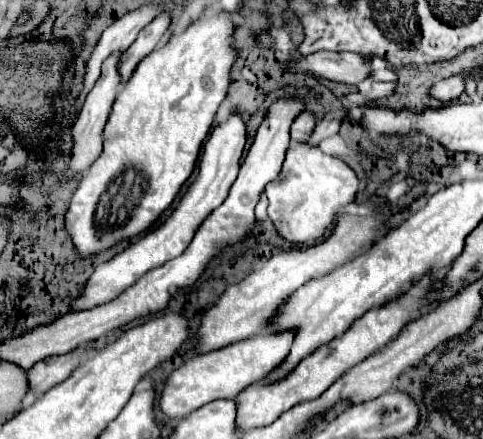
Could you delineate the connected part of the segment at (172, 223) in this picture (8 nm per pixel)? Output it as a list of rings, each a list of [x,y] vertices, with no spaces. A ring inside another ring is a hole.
[[[233,112],[229,116],[229,120],[221,126],[217,126],[211,132],[209,140],[205,142],[201,164],[199,164],[199,176],[189,186],[189,192],[181,198],[181,202],[173,210],[173,214],[161,226],[149,230],[143,238],[133,242],[127,250],[123,250],[121,254],[117,254],[109,262],[97,266],[93,276],[87,280],[87,284],[79,292],[79,296],[71,302],[69,312],[89,310],[93,306],[99,306],[99,304],[105,304],[105,302],[113,300],[127,286],[137,282],[137,278],[141,278],[145,272],[149,272],[149,270],[161,266],[163,262],[179,256],[189,246],[195,230],[205,220],[205,216],[227,198],[231,182],[237,178],[237,172],[239,172],[239,160],[241,160],[241,154],[243,154],[243,146],[245,146],[245,122],[239,114]]]

